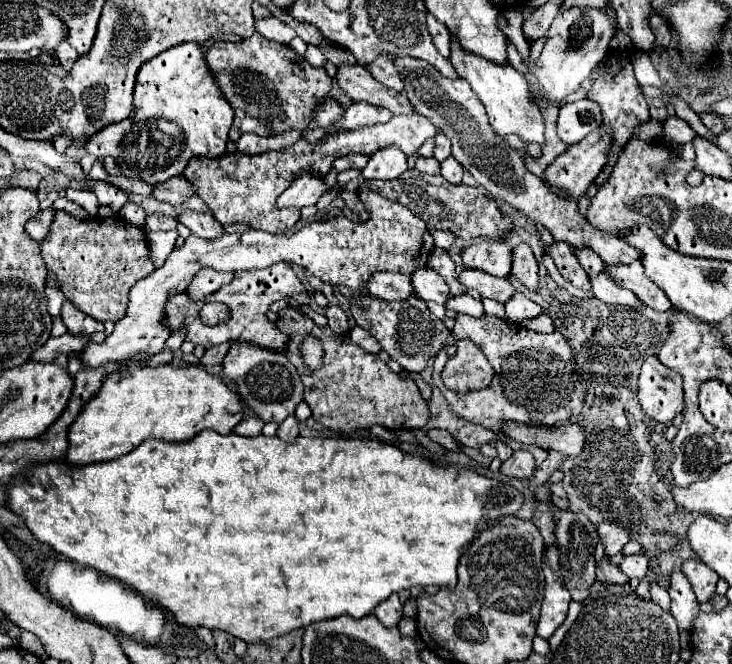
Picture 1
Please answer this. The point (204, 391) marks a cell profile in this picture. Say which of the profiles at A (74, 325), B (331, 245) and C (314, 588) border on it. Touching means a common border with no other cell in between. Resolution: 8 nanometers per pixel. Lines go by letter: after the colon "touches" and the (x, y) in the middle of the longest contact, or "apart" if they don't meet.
A: apart
B: touches (133, 366)
C: touches (142, 443)

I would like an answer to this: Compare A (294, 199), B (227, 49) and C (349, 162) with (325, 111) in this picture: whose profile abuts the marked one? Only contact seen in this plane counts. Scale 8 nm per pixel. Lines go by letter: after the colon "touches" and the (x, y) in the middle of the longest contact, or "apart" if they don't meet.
A: apart
B: touches (315, 106)
C: apart

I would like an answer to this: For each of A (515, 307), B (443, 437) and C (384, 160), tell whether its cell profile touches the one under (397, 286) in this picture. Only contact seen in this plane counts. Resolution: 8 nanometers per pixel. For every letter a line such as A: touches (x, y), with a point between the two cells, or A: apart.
A: apart
B: apart
C: apart

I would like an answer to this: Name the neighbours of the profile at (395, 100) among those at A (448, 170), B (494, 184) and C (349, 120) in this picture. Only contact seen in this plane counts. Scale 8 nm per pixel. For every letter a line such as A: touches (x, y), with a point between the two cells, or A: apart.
A: apart
B: touches (409, 101)
C: touches (375, 105)

